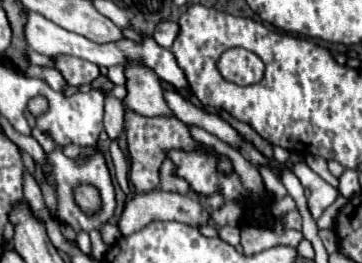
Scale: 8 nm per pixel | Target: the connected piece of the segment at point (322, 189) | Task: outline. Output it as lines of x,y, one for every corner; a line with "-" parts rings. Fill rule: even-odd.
305,162
295,164
293,172
300,179
302,185
310,190
307,206
309,206
309,212
311,212
313,220
319,220
323,210
335,202
337,190
315,174

